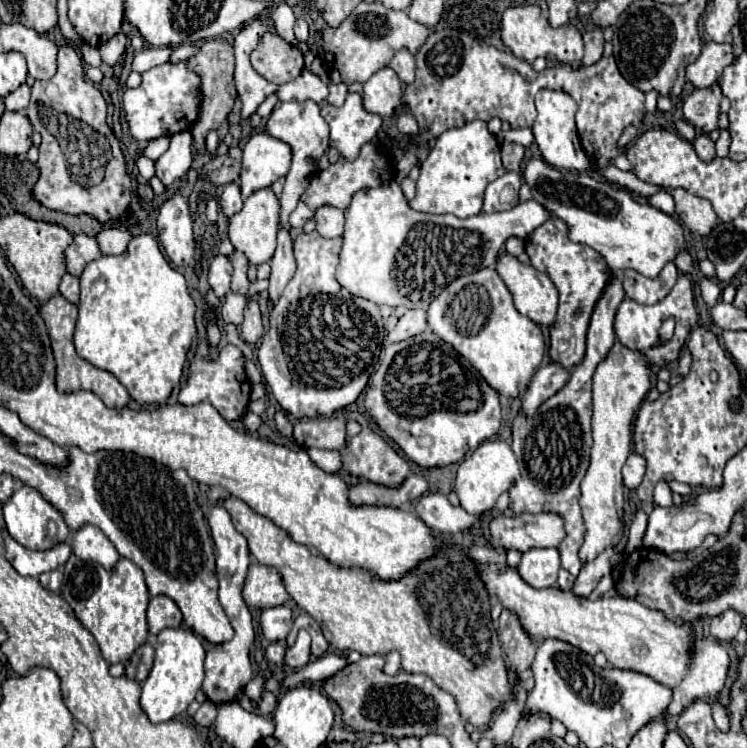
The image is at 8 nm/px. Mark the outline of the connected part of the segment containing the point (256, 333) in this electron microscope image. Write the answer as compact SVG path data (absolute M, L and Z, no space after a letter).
M252 299L248 305L246 305L246 311L244 311L244 321L240 325L240 337L254 345L260 337L264 335L264 327L262 327L262 315L260 315L260 307L258 303Z

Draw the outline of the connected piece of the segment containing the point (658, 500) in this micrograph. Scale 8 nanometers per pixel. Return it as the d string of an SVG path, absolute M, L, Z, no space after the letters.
M660 481L655 485L653 502L654 504L662 507L669 507L673 505L672 492L665 481Z

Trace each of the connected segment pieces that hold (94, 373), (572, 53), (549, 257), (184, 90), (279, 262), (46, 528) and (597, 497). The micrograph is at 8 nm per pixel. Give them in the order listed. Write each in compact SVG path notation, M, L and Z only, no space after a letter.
M56 295L42 307L40 313L42 313L42 319L46 321L46 329L48 329L48 335L52 341L52 351L54 351L54 359L56 359L56 387L58 387L58 391L60 393L72 393L72 391L86 389L86 391L96 393L106 403L106 407L124 409L130 401L130 395L124 389L124 385L112 373L92 367L88 361L78 357L74 351L72 335L74 335L74 325L76 325L78 317L77 306L72 305L66 299L62 299L62 295Z
M518 5L508 7L502 13L500 21L500 37L502 43L518 57L528 63L534 63L534 59L544 57L548 63L570 63L572 67L580 67L582 61L582 35L574 25L562 25L562 27L550 27L548 19L542 15L542 9L538 5Z
M552 219L538 227L526 241L526 253L530 257L530 265L534 269L544 271L558 289L560 303L556 323L554 327L550 327L550 357L552 361L572 369L582 361L586 353L586 331L590 325L594 305L602 297L602 291L610 283L614 273L598 251L594 251L588 245L570 241L568 225L560 219Z
M186 61L152 67L142 73L142 83L136 89L122 93L122 109L128 123L128 133L136 141L152 141L162 135L176 135L190 131L200 115L202 105L202 83L200 75L188 67Z
M280 229L278 231L278 247L276 247L276 253L274 257L270 259L270 267L272 267L272 273L270 273L270 285L268 285L268 301L270 305L274 305L286 283L292 279L294 271L296 271L296 261L294 261L294 253L292 253L292 239L290 239L290 233Z
M22 485L18 491L14 491L14 495L4 503L4 521L6 521L8 533L20 545L34 549L34 551L52 549L54 545L64 543L70 535L70 529L64 523L62 515L58 515L58 511L54 511L54 507L40 495L38 489L28 487L28 485Z
M614 343L610 355L598 365L594 373L594 415L592 415L592 453L586 477L580 483L580 507L584 515L586 535L580 547L580 559L584 563L594 561L606 547L616 547L622 539L622 509L624 509L624 485L622 467L632 451L632 425L636 411L650 391L650 365L644 353Z

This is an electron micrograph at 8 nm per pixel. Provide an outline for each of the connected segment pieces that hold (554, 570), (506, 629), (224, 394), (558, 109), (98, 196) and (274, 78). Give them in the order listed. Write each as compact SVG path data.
M530 549L522 555L522 561L516 569L532 587L552 587L558 579L560 553L558 549Z
M506 609L502 611L498 635L500 635L500 643L504 647L510 669L516 673L530 669L530 663L534 661L536 643L526 635L526 631L522 629L522 625L514 613L510 613Z
M220 351L218 359L208 359L208 357L194 353L194 357L190 361L190 373L188 373L184 387L178 393L178 401L182 405L196 405L200 401L208 401L218 409L218 413L224 419L240 421L246 413L246 409L240 407L244 401L242 399L242 383L244 381L248 381L248 375L244 369L242 351Z
M542 89L536 95L536 109L538 109L538 117L532 125L536 143L540 147L540 153L544 157L544 161L552 167L558 169L576 169L576 171L586 171L588 169L588 159L580 159L576 155L576 147L574 147L574 135L576 135L576 125L574 125L574 115L576 115L576 101L564 93L564 91L550 91L550 89Z
M62 45L58 51L56 75L48 81L36 81L32 87L32 99L26 109L26 115L36 131L42 135L40 145L40 179L34 187L34 197L48 209L62 213L88 213L98 221L108 221L112 217L122 215L126 211L132 189L130 177L126 173L124 155L120 151L120 143L114 137L112 129L106 123L106 101L102 93L84 79L82 61L76 55L76 50L70 45Z
M268 31L260 37L256 49L250 53L250 63L266 81L284 85L302 73L304 55L298 47L286 43L274 31Z

